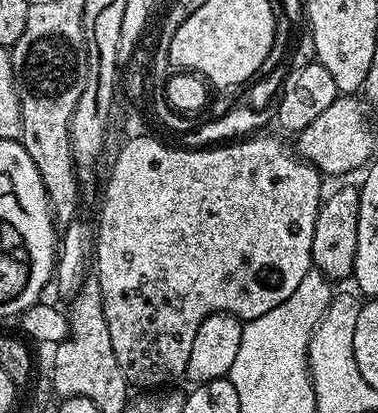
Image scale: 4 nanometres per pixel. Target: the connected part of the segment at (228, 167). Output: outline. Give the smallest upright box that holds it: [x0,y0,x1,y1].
[94,133,322,389]

